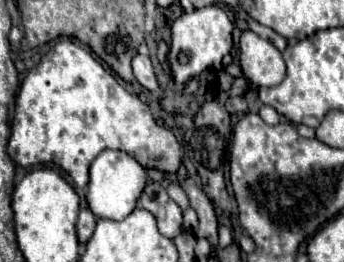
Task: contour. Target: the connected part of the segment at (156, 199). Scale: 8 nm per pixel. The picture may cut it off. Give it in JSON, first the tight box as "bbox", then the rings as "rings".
{"bbox":[140,183,182,239],"rings":[[[148,183],[142,191],[140,207],[156,217],[158,229],[164,237],[174,239],[182,233],[182,209],[168,197],[164,183]]]}

